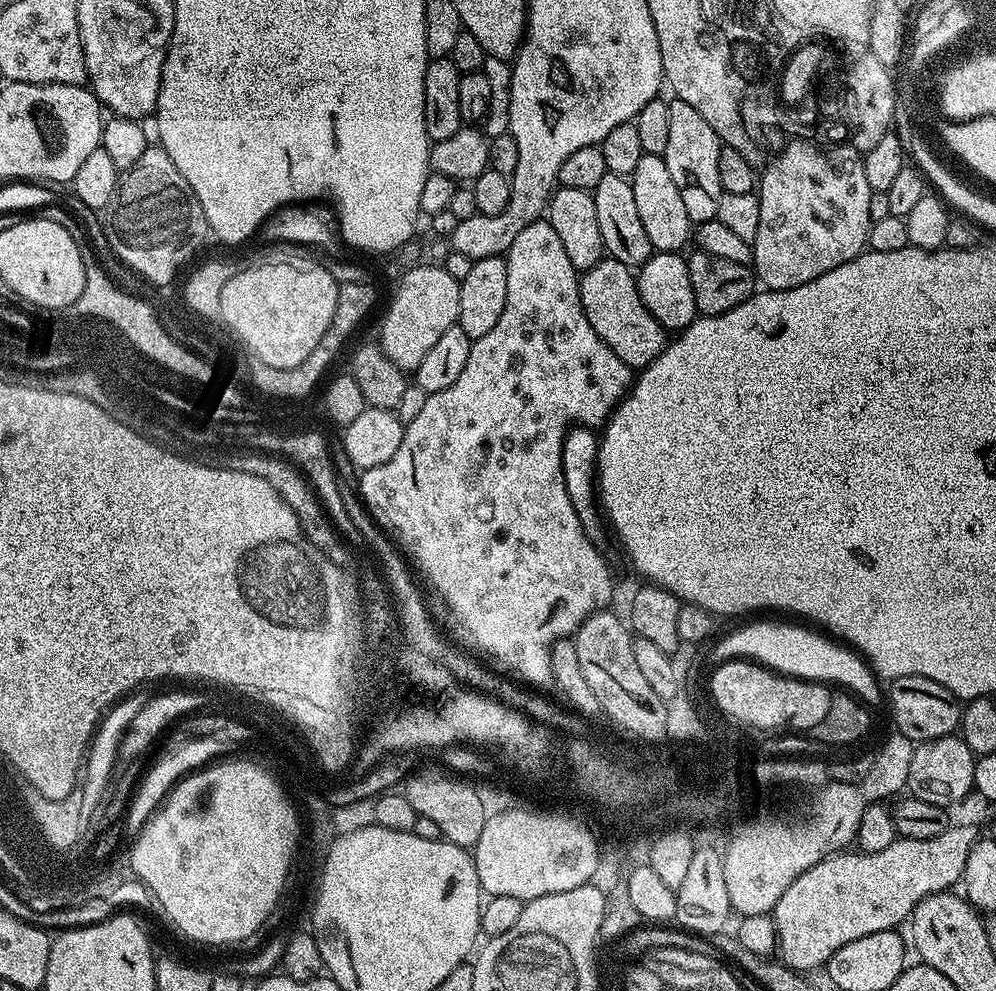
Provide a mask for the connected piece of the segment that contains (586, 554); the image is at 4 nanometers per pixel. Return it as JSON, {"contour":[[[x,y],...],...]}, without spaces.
{"contour":[[[544,218],[535,220],[526,226],[526,230],[522,230],[522,234],[518,234],[518,238],[514,238],[507,250],[506,307],[502,310],[502,318],[498,318],[494,330],[472,341],[470,358],[466,358],[466,366],[462,374],[458,374],[458,382],[454,382],[454,386],[446,386],[446,390],[423,397],[424,405],[417,410],[412,421],[407,421],[402,446],[398,446],[390,462],[377,468],[365,468],[359,473],[360,492],[364,495],[362,500],[373,521],[385,533],[395,537],[399,547],[408,556],[412,555],[411,563],[416,563],[421,574],[436,587],[437,594],[460,619],[469,638],[494,663],[513,672],[508,674],[516,678],[521,676],[525,681],[520,680],[525,685],[536,690],[544,690],[547,684],[553,683],[551,650],[554,644],[564,637],[571,637],[588,616],[607,609],[610,604],[608,599],[612,596],[612,576],[608,573],[608,564],[600,557],[596,549],[599,547],[584,532],[582,522],[570,502],[570,494],[566,494],[566,482],[562,474],[562,442],[568,429],[575,424],[603,425],[627,396],[633,379],[633,369],[628,368],[626,362],[622,362],[622,358],[618,358],[618,354],[614,354],[614,350],[610,350],[602,338],[598,338],[598,334],[594,334],[594,326],[590,326],[586,319],[580,301],[580,276],[576,268],[570,266],[570,257],[566,250],[562,250],[562,241],[554,231],[554,226],[550,226]]]}

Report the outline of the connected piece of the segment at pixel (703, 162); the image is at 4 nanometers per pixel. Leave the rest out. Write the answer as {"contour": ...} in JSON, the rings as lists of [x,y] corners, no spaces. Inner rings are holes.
{"contour":[[[673,99],[668,105],[670,110],[670,134],[663,158],[670,178],[678,185],[678,194],[682,194],[682,203],[686,205],[686,214],[693,225],[699,226],[707,220],[716,219],[720,201],[720,183],[718,182],[718,154],[722,141],[716,131],[686,102]]]}

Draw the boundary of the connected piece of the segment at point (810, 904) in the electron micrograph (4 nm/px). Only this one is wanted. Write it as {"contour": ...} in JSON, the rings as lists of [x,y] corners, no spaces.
{"contour":[[[970,824],[949,825],[947,829],[924,841],[897,838],[886,850],[861,852],[841,850],[824,857],[810,870],[806,870],[790,886],[786,894],[778,898],[770,915],[776,928],[778,956],[790,968],[801,974],[811,973],[811,968],[827,965],[829,958],[842,946],[866,938],[866,934],[878,934],[899,929],[900,923],[907,921],[922,898],[955,887],[964,875],[969,852],[980,838],[976,827]]]}

